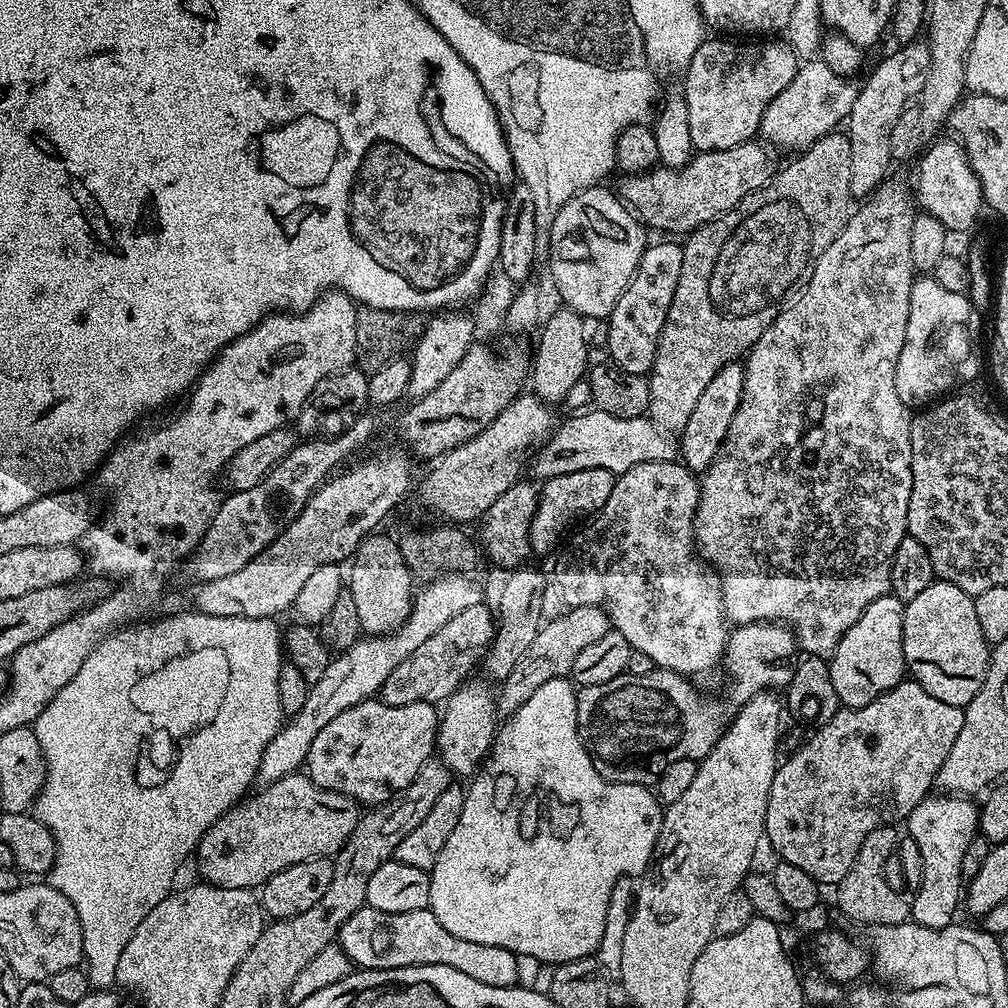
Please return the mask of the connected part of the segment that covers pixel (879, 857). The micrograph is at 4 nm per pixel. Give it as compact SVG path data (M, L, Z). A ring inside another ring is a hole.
M882 824L880 827L870 830L866 834L866 842L858 850L854 858L854 866L842 878L836 892L836 904L840 907L840 912L844 916L849 916L852 920L857 920L863 926L873 924L902 924L910 916L910 900L903 891L896 892L894 885L888 881L888 876L884 873L884 867L888 864L888 859L892 856L892 851L896 848L900 836L897 829L891 824Z

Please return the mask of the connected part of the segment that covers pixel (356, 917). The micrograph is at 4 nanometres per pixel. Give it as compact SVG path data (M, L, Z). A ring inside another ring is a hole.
M367 906L357 910L342 926L338 943L344 953L352 959L357 969L365 968L405 968L411 964L425 964L426 966L450 966L459 970L470 978L478 978L478 982L486 982L486 986L513 987L520 976L520 964L516 953L506 950L502 946L482 946L482 942L466 942L466 938L458 938L450 934L442 922L428 908L410 910L406 914L386 914Z

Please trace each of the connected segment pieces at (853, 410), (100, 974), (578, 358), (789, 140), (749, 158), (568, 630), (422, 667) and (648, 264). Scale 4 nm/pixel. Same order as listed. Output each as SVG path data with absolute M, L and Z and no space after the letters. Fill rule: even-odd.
M885 179L884 183L863 201L864 204L855 209L849 215L846 226L830 246L818 258L811 276L808 277L802 291L774 318L774 322L754 342L752 349L746 353L746 359L743 361L744 366L744 389L742 390L742 400L738 402L738 410L734 410L734 422L730 422L730 430L726 430L726 438L714 458L714 462L708 467L708 471L703 473L700 480L700 501L696 511L696 547L699 555L714 569L717 576L720 577L720 593L722 594L722 606L724 614L728 617L733 625L742 624L763 624L765 622L779 622L788 625L792 629L793 636L801 653L809 656L819 656L821 658L831 657L832 651L838 646L842 634L866 614L866 606L878 598L889 595L892 587L890 586L890 566L894 562L894 550L898 550L898 542L902 542L908 530L908 507L910 506L910 490L912 489L912 451L910 450L910 430L912 429L912 416L908 405L898 398L898 386L894 386L894 374L898 370L898 354L902 354L902 342L906 342L906 322L910 318L910 290L914 279L914 269L912 259L910 258L910 230L912 229L912 218L914 215L914 196L900 180Z
M189 610L177 616L164 616L161 620L148 620L145 624L132 622L121 626L111 636L106 636L101 644L94 646L94 650L90 650L78 674L74 674L74 678L70 678L70 682L58 690L58 694L34 722L38 746L42 746L44 755L44 785L36 799L34 814L48 827L56 843L56 857L46 880L54 890L66 894L74 910L78 910L84 931L88 983L93 989L108 990L116 984L118 958L122 958L126 942L130 942L134 930L138 930L138 922L142 922L142 918L146 918L146 914L150 914L150 910L154 910L154 906L158 906L158 902L173 891L180 863L195 853L196 843L202 834L206 834L208 827L223 812L229 812L235 804L245 799L246 793L253 787L266 746L285 723L286 717L278 702L282 652L279 647L272 648L272 624L269 618L215 616Z
M557 307L557 312L543 321L539 329L540 341L536 344L536 356L530 360L530 388L531 391L544 401L545 404L559 405L559 400L564 400L572 392L576 383L585 379L590 368L588 360L588 340L584 337L585 317L579 316L571 308Z
M818 58L803 61L797 67L790 86L786 86L786 90L782 90L782 94L778 94L770 106L766 106L759 135L765 136L763 139L773 149L785 148L792 152L788 154L803 152L823 136L837 131L847 121L858 91L857 85L852 83L849 77L834 74L834 70L830 70L830 66Z
M756 143L716 148L713 152L697 151L681 168L657 166L650 172L621 175L618 195L632 209L636 219L649 229L664 232L660 234L690 233L738 206L742 198L772 179L773 153L763 143Z
M583 604L577 608L568 608L563 616L541 623L538 634L534 634L534 642L530 642L530 650L518 658L514 670L499 685L498 712L501 717L507 718L516 712L542 686L542 682L550 682L559 676L567 677L572 671L578 654L598 642L602 634L610 631L610 621L607 612L594 604Z
M481 602L470 606L470 610L462 610L462 614L454 614L438 634L430 634L410 658L398 662L394 670L390 670L390 678L380 688L379 699L390 706L406 706L415 700L427 704L439 705L469 679L472 667L481 663L486 649L496 636L496 617L493 609Z
M664 238L661 244L649 243L638 262L638 270L632 275L632 281L618 298L614 310L606 318L608 324L608 352L611 363L626 370L626 374L648 376L654 366L654 358L658 350L658 338L662 334L662 326L666 322L666 314L670 314L670 302L674 298L674 286L682 275L683 247L679 243L671 244L671 239Z

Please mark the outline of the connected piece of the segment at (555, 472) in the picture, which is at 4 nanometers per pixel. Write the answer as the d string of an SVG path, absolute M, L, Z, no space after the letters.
M589 410L581 416L570 417L563 424L564 421L539 445L536 461L533 464L531 461L530 472L532 468L533 474L540 476L541 481L574 474L574 470L610 470L619 474L642 462L673 459L678 452L677 441L663 428L657 428L647 415L614 418L614 414Z

